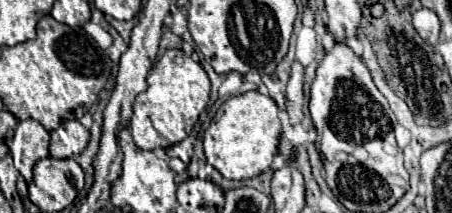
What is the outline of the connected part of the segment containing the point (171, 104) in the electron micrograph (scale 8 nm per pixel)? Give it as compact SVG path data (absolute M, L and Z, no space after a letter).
M167 49L147 75L147 89L135 97L131 135L139 149L171 147L189 137L209 101L209 77L205 69L181 49Z

